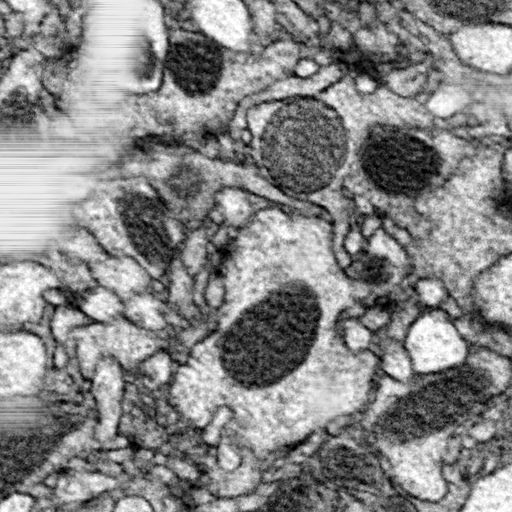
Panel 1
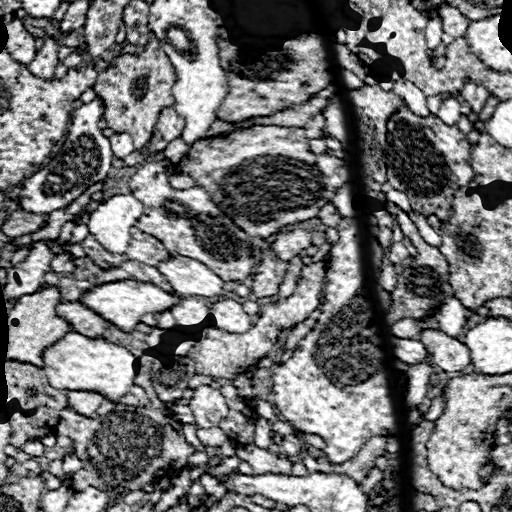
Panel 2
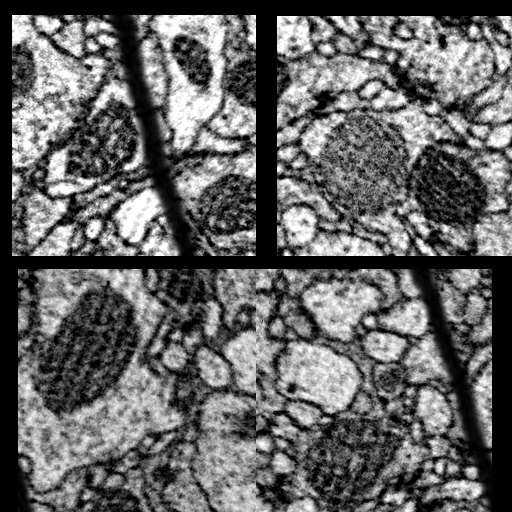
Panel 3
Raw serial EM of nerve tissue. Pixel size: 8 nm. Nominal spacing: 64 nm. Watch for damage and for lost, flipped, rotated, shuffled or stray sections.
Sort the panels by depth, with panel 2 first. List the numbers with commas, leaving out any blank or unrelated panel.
2, 3, 1

